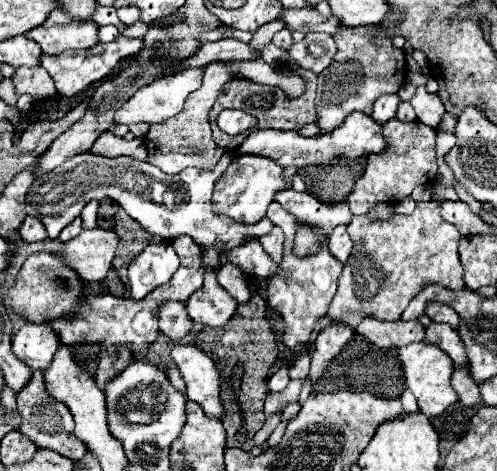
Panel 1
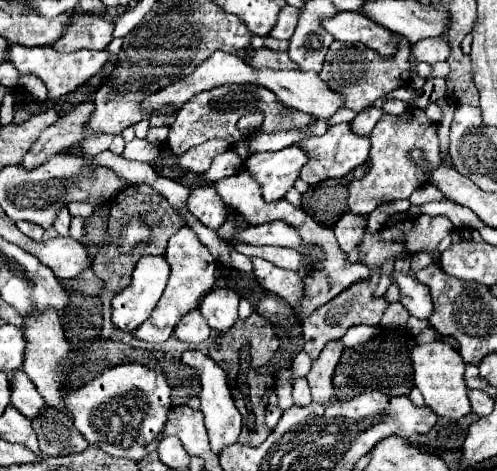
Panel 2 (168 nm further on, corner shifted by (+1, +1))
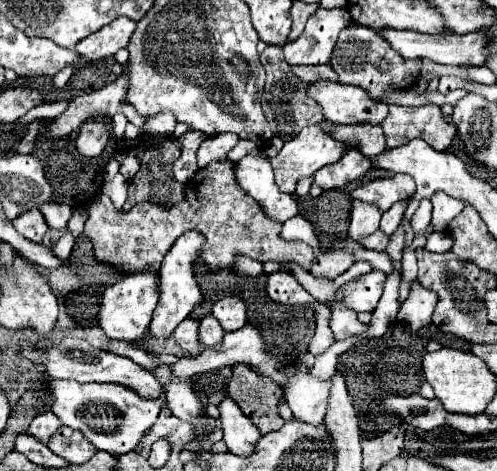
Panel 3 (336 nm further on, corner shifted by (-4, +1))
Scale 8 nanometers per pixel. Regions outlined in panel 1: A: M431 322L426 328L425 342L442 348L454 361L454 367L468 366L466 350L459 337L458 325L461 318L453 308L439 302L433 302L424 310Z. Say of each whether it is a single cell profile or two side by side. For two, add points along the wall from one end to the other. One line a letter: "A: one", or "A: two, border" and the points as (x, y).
A: two, border (433, 322), (445, 322), (457, 329)

